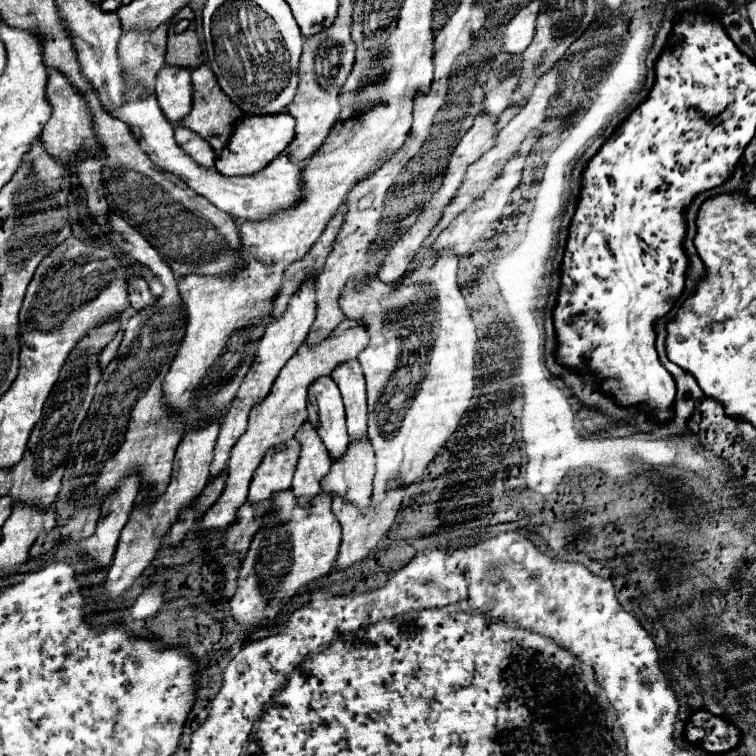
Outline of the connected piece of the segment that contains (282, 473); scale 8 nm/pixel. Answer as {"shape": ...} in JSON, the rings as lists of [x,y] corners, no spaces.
{"shape":[[[288,440],[288,444],[274,448],[272,452],[268,452],[268,456],[264,456],[262,464],[256,468],[250,482],[250,502],[268,500],[274,492],[290,488],[298,462],[298,450],[298,442]]]}

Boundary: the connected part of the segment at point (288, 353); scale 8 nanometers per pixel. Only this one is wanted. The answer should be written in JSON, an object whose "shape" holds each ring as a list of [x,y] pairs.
{"shape":[[[308,280],[308,284],[304,284],[304,288],[300,288],[300,292],[296,292],[296,296],[292,296],[284,316],[280,316],[278,320],[274,320],[268,326],[268,332],[264,332],[264,340],[260,340],[260,344],[258,344],[256,360],[252,362],[252,368],[248,370],[248,376],[244,378],[244,384],[240,386],[240,390],[236,394],[236,400],[232,400],[232,404],[228,406],[228,412],[224,416],[224,422],[222,422],[222,428],[220,428],[220,436],[218,436],[218,442],[216,442],[216,448],[214,448],[214,460],[210,464],[210,474],[212,476],[218,476],[222,472],[222,468],[226,466],[230,450],[234,448],[236,440],[246,432],[246,422],[248,422],[248,414],[250,414],[252,406],[262,402],[268,396],[278,372],[282,370],[282,366],[296,354],[296,350],[306,340],[314,318],[316,318],[314,280]]]}

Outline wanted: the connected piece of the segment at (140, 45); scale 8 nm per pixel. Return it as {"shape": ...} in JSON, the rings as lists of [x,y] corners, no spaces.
{"shape":[[[162,24],[154,32],[122,34],[118,44],[118,56],[126,72],[126,82],[130,86],[144,84],[148,92],[154,92],[156,74],[164,66],[166,32],[168,26]]]}

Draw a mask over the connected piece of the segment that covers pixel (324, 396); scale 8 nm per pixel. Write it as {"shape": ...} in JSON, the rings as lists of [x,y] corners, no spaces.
{"shape":[[[330,376],[312,382],[308,390],[308,420],[316,426],[332,458],[340,458],[348,448],[346,414],[340,390]]]}

